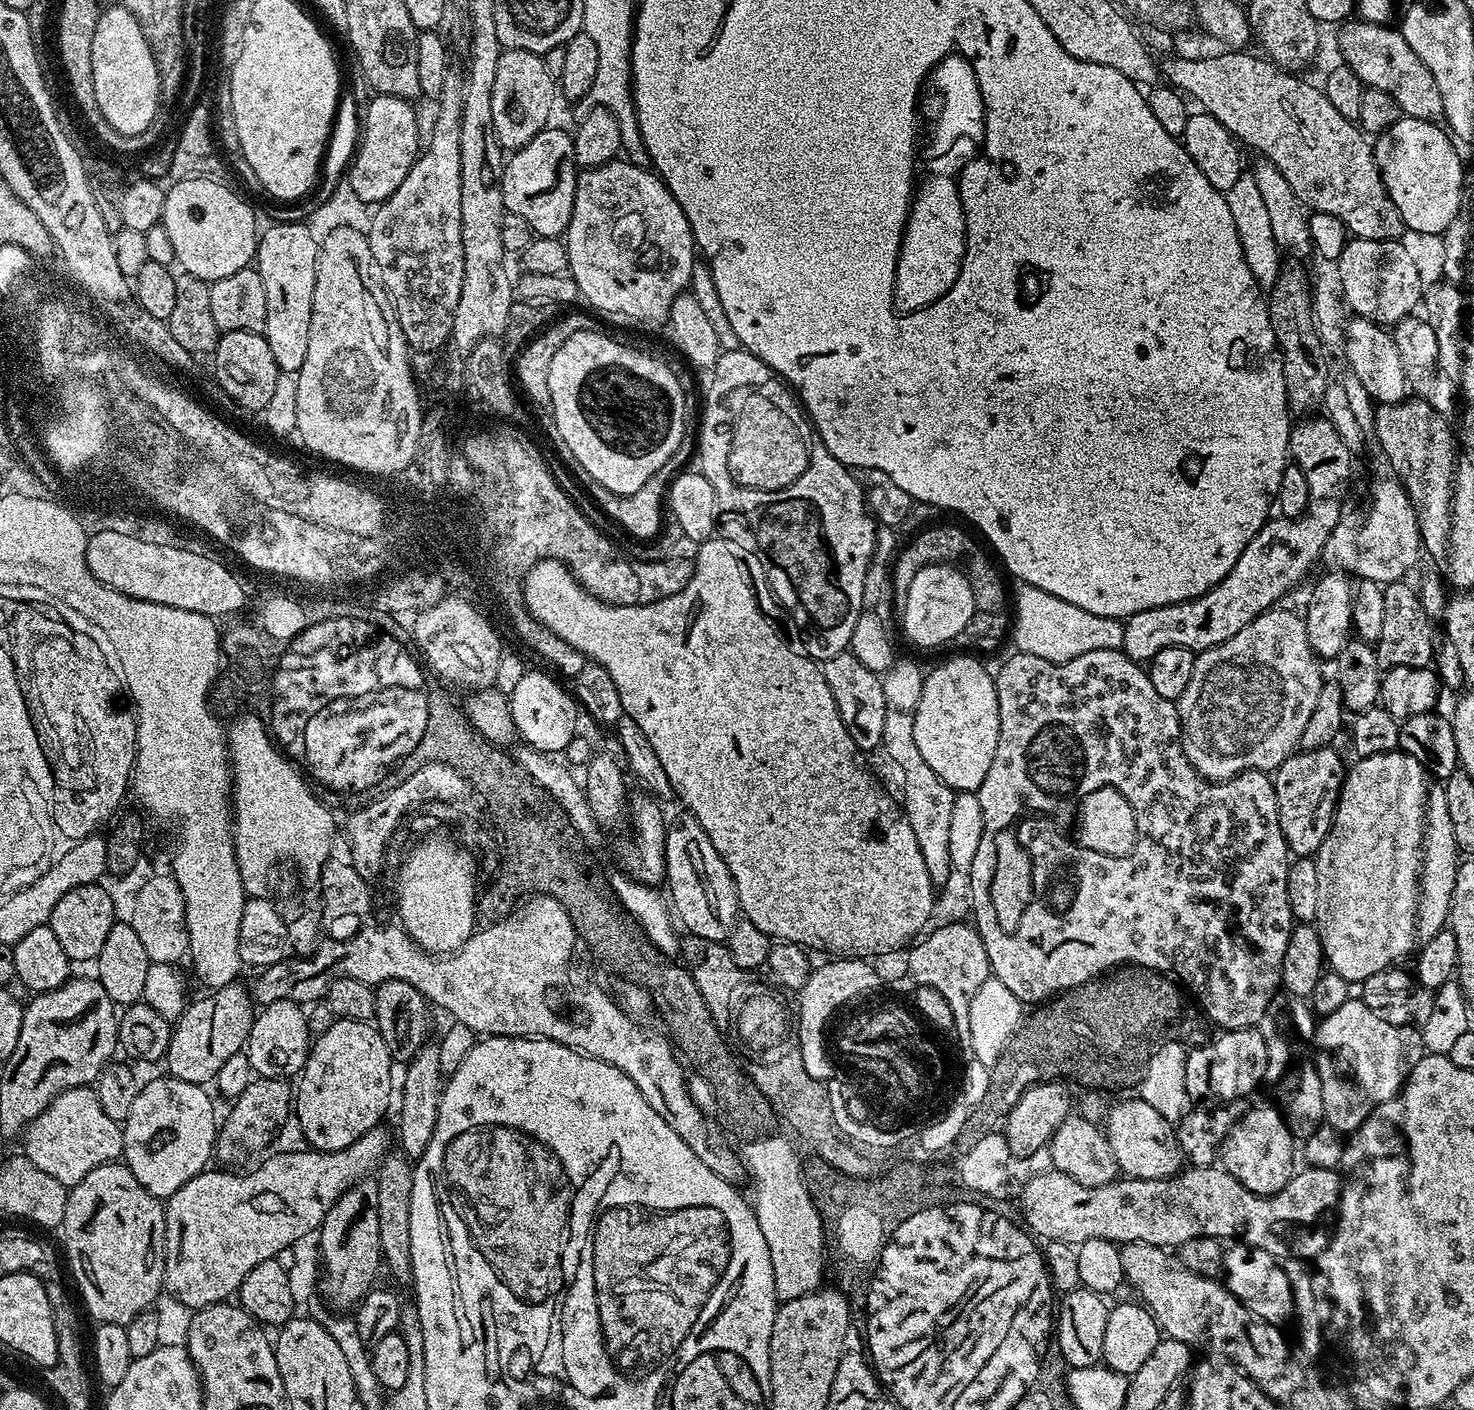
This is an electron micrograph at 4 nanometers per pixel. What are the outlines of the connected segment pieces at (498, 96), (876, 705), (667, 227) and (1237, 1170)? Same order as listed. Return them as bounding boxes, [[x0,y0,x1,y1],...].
[[490,48,558,150],[822,650,886,749],[566,158,698,325],[1219,1107,1294,1196]]

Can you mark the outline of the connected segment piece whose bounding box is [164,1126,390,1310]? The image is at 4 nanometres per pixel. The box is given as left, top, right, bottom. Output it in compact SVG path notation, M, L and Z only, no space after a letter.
M377 1126L341 1152L276 1152L245 1176L235 1176L237 1173L232 1170L199 1172L186 1186L167 1197L164 1204L164 1288L191 1310L231 1301L239 1293L246 1274L250 1274L258 1262L277 1259L279 1252L287 1253L296 1239L319 1229L334 1201L347 1188L375 1173L389 1148L387 1130Z

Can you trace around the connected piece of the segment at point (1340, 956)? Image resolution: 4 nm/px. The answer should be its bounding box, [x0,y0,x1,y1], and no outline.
[1314,751,1458,982]

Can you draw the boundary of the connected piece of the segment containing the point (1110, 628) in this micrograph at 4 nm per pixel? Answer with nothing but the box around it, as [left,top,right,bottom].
[1010,583,1124,664]

